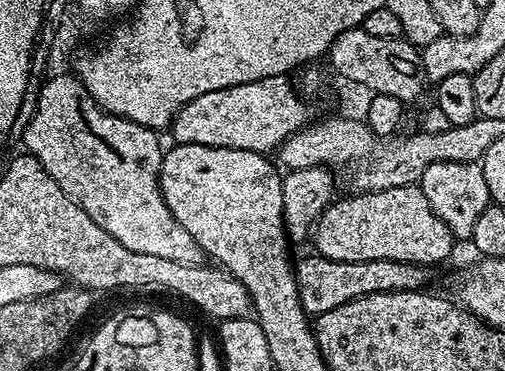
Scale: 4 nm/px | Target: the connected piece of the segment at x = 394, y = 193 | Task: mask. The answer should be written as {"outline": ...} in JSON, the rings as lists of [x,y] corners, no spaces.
{"outline":[[[418,184],[389,187],[376,193],[356,192],[354,196],[332,200],[319,217],[313,230],[314,252],[318,256],[338,261],[389,259],[435,267],[457,245],[457,238],[435,217]]]}

